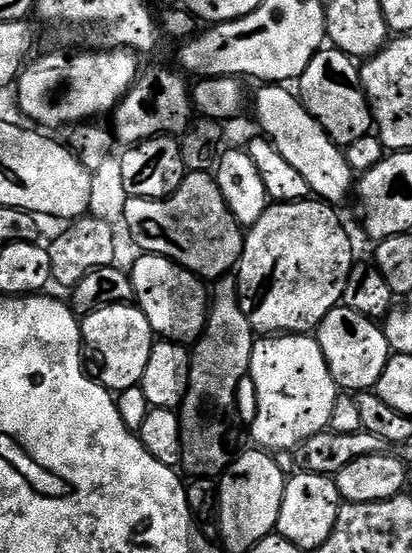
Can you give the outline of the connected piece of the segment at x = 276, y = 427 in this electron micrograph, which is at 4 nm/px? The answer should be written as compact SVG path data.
M266 334L255 339L250 370L249 383L254 383L254 392L258 395L258 413L250 424L250 436L257 447L271 453L299 448L308 438L327 431L332 418L332 406L340 394L338 383L328 370L328 362L320 350L317 339L310 334Z

